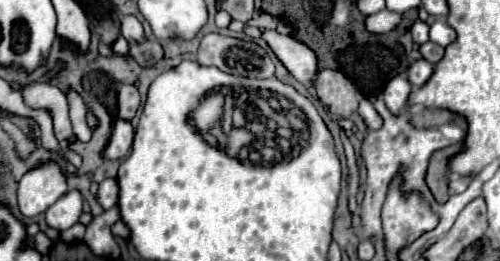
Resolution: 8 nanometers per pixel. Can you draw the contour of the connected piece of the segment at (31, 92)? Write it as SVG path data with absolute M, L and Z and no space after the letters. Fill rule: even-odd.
M31 82L31 84L23 84L19 88L19 92L23 94L23 100L29 108L43 108L55 114L55 136L61 142L61 146L67 146L67 138L73 134L71 128L71 120L69 120L69 104L65 94L47 82Z

